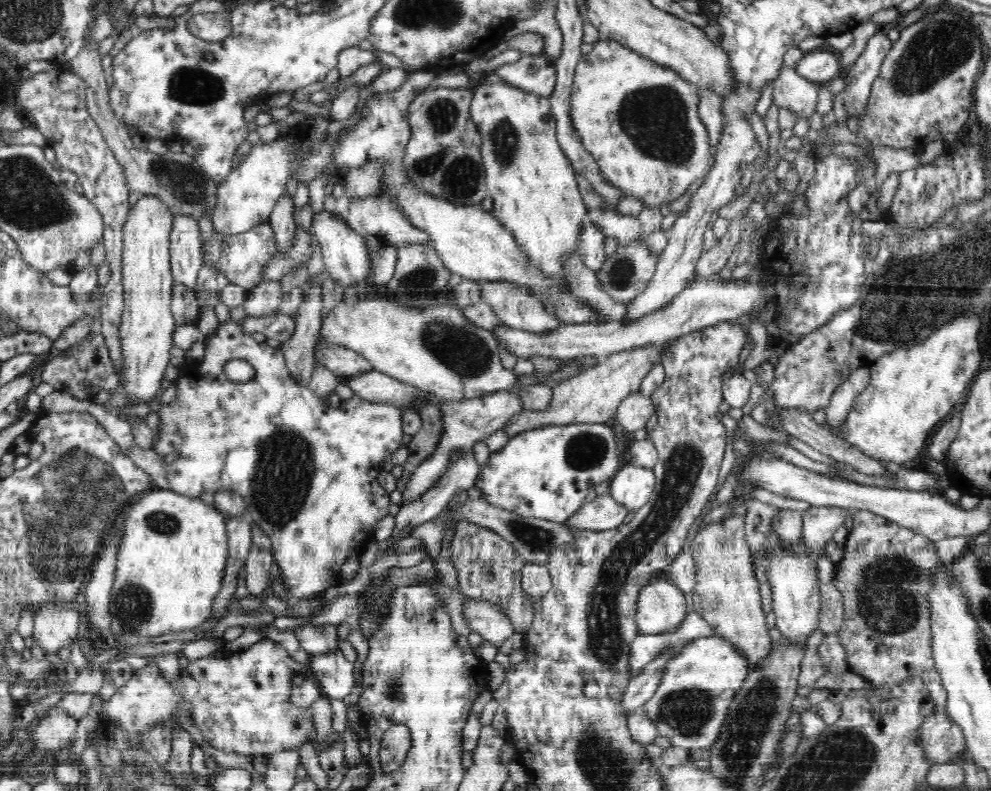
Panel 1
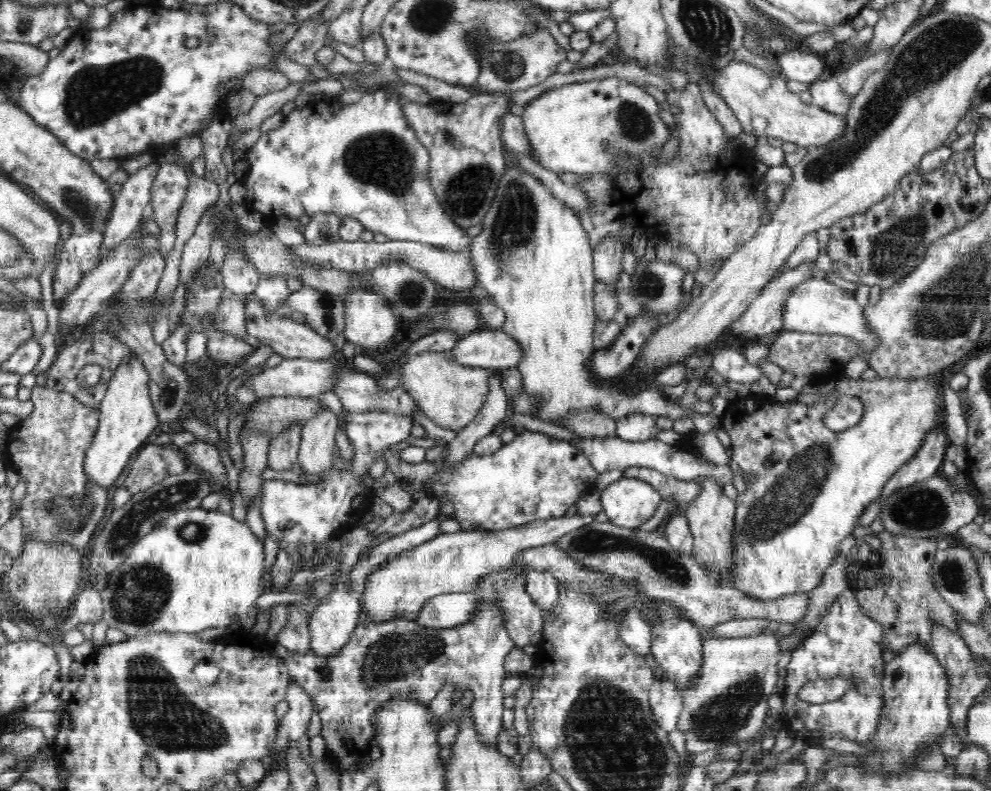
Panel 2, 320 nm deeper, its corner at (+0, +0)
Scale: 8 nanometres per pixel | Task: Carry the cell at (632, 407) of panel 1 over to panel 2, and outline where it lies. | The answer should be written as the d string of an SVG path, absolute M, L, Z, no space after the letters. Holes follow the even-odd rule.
M632 412L632 414L617 420L617 436L628 442L652 440L658 434L657 418L658 416L642 412Z

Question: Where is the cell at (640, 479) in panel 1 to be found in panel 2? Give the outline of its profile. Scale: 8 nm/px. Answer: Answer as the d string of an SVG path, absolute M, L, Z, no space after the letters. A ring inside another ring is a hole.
M622 476L601 492L602 508L609 522L630 530L651 520L662 500L651 484L634 477Z

